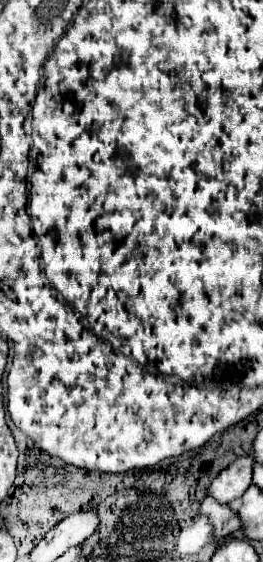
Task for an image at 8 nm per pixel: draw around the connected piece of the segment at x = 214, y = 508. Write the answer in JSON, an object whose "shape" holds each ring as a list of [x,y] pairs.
{"shape":[[[206,497],[202,501],[202,515],[208,515],[214,521],[216,539],[228,537],[234,531],[242,529],[242,521],[240,521],[236,509],[232,509],[228,503],[214,501],[214,497]]]}

